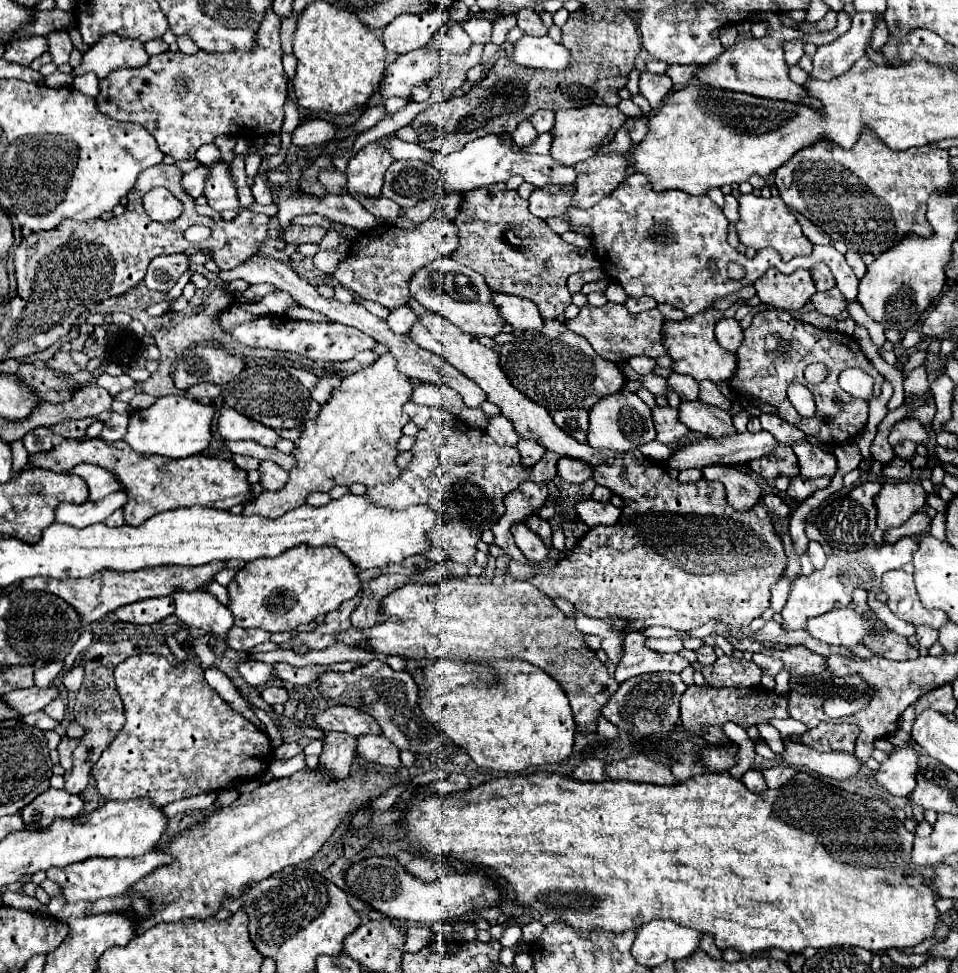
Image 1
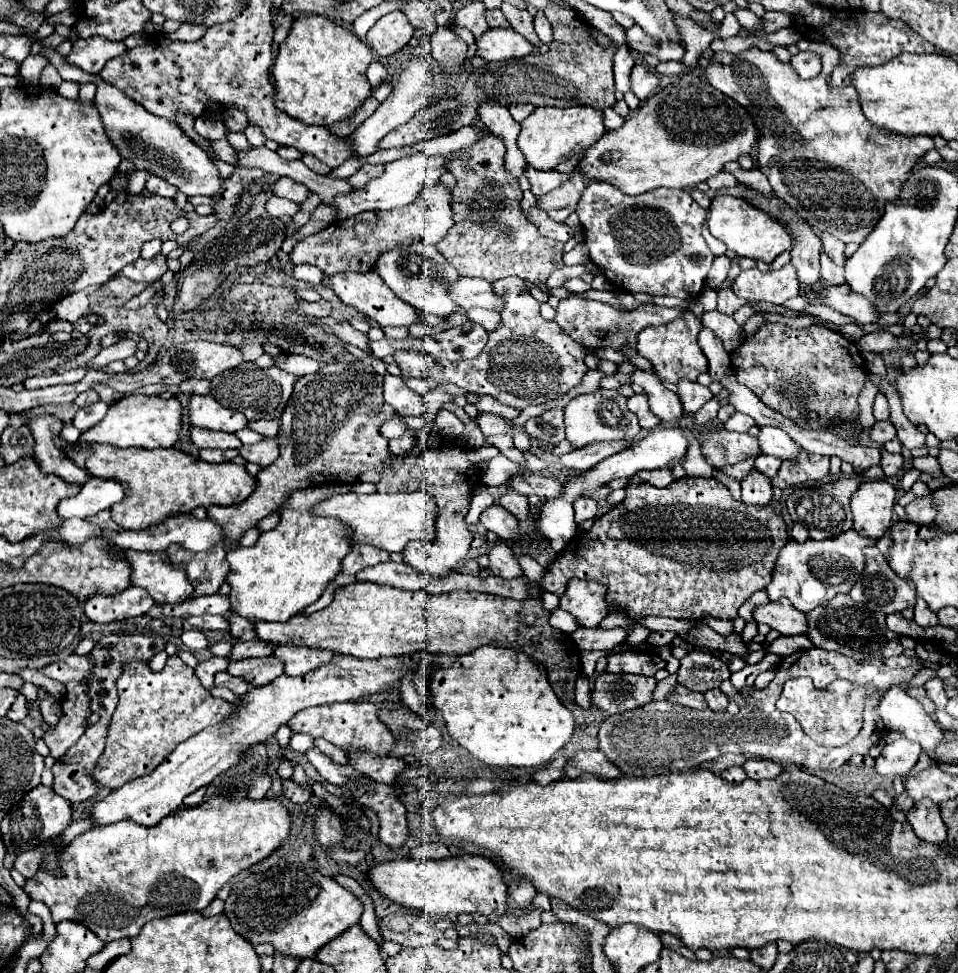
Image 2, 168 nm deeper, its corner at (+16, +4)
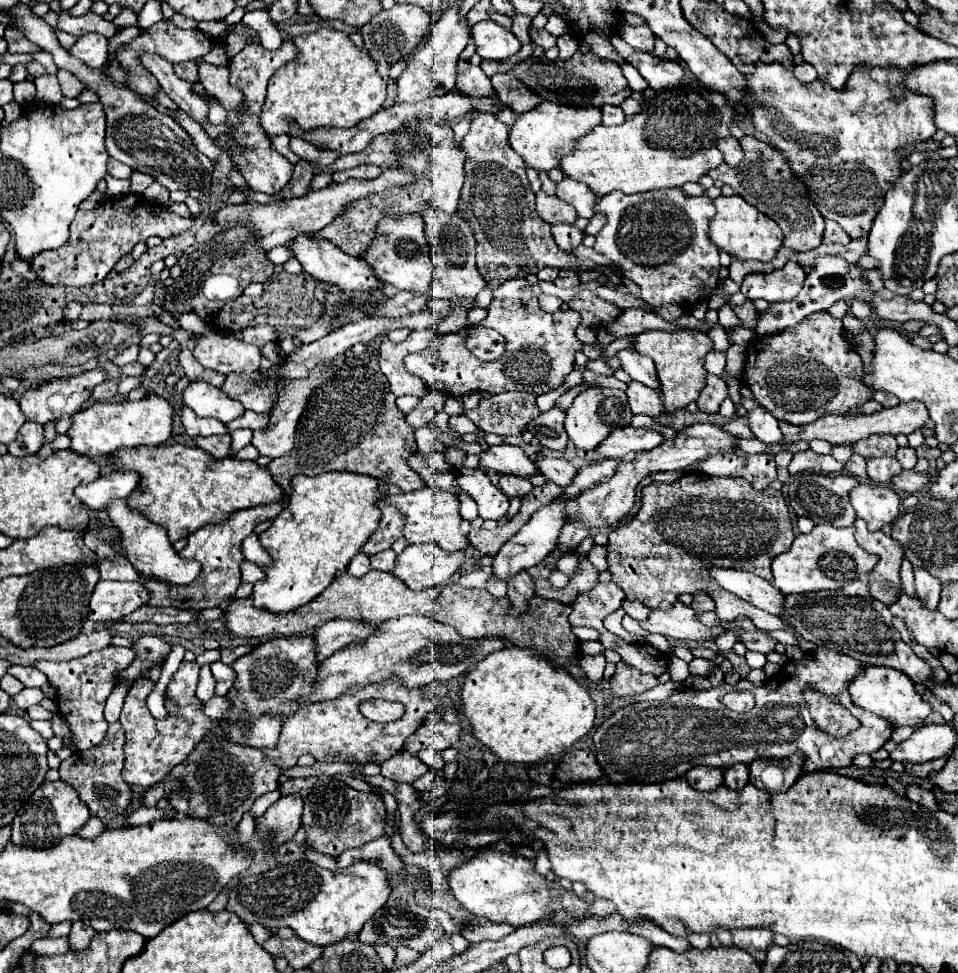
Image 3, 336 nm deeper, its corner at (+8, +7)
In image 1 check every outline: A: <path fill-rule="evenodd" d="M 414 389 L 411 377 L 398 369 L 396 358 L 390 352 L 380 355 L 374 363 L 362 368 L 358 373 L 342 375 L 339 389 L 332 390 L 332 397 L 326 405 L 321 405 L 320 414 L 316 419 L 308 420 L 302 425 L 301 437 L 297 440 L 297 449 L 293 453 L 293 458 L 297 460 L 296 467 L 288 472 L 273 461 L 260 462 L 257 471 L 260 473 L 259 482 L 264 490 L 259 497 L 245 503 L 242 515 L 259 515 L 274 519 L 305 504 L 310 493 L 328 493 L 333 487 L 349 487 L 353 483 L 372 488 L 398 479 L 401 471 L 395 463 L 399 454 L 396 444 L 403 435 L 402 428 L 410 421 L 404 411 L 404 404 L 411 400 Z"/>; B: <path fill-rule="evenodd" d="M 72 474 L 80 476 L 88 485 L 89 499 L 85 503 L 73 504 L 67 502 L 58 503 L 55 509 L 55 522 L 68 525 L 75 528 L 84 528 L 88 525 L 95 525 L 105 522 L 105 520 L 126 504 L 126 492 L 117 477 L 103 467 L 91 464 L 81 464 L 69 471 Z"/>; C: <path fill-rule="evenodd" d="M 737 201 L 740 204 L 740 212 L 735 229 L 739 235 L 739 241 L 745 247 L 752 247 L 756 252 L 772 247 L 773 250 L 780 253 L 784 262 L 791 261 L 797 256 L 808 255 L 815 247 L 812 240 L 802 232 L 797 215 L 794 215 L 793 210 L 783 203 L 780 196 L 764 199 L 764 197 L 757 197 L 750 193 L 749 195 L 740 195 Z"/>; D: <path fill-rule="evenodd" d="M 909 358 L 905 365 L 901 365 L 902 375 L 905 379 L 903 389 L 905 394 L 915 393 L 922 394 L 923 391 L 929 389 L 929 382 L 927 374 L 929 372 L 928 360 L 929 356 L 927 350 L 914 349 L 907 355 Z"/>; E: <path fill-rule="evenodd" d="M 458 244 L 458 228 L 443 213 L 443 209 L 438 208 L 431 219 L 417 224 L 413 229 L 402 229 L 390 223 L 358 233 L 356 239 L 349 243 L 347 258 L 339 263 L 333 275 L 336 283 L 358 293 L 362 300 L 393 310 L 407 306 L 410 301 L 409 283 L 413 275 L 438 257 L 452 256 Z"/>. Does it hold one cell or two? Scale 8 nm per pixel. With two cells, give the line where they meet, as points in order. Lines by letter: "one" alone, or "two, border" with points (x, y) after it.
A: two, border (289, 472), (284, 486), (278, 490), (263, 491)
B: two, border (122, 490), (112, 492), (96, 501), (87, 500)
C: one
D: two, border (926, 363), (914, 367), (905, 378)
E: one

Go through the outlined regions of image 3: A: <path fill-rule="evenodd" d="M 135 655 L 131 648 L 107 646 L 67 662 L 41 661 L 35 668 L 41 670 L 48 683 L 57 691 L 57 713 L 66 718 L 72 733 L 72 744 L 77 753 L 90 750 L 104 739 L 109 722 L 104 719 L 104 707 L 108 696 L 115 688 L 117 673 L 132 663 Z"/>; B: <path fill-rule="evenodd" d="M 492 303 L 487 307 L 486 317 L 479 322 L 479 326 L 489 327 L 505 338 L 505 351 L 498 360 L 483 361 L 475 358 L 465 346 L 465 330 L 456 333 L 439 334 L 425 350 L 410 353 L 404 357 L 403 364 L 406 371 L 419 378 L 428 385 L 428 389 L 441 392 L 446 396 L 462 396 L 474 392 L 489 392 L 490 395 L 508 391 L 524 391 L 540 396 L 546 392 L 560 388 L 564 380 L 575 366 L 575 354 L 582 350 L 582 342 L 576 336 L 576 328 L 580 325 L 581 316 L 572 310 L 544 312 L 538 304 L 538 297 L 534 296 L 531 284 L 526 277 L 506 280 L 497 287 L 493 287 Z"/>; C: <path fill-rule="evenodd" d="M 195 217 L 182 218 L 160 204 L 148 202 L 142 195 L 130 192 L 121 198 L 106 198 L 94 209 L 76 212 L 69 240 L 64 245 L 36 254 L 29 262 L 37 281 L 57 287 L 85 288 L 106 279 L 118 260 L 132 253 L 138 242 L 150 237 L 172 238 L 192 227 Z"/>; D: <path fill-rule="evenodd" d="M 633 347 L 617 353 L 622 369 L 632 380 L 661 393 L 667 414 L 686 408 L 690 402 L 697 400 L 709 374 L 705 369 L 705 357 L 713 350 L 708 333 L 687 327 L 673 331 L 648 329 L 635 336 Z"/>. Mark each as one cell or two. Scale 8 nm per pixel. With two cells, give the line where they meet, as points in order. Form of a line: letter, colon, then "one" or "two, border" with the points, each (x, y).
A: one
B: one
C: one
D: two, border (634, 348), (652, 361), (661, 392)

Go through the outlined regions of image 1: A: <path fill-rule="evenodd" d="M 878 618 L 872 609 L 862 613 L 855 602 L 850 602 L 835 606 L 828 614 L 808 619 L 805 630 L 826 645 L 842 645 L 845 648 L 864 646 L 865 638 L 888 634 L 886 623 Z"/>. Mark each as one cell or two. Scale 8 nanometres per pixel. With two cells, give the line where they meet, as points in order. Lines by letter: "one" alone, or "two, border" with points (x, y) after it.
A: one

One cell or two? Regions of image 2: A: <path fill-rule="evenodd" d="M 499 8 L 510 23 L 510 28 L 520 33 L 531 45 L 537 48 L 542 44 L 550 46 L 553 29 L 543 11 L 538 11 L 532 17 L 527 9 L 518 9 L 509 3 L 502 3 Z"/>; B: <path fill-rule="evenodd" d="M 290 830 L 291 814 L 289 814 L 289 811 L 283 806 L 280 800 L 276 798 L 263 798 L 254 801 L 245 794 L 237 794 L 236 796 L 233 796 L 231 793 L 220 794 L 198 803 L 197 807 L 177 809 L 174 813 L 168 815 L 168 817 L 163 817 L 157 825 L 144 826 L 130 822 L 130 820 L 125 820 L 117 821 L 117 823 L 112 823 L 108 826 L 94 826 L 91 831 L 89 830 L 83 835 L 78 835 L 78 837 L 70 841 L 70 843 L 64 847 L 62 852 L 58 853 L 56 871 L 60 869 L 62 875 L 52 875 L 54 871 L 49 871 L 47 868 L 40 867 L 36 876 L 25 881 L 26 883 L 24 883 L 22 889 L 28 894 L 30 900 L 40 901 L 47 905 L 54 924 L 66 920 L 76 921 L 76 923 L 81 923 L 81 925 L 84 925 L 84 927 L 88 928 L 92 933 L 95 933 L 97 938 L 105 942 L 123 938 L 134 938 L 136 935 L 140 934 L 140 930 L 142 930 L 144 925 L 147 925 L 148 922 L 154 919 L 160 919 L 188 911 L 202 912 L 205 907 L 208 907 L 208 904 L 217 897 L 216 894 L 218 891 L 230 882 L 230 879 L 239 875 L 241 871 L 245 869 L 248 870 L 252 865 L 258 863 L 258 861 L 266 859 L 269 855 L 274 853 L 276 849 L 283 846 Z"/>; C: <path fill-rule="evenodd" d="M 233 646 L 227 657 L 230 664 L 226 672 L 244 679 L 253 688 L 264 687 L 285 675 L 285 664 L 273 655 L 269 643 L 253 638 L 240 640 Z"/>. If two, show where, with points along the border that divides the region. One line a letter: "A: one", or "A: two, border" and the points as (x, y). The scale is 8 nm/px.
A: two, border (533, 17), (533, 28), (543, 43)
B: one
C: two, border (272, 654), (244, 657), (230, 662)

